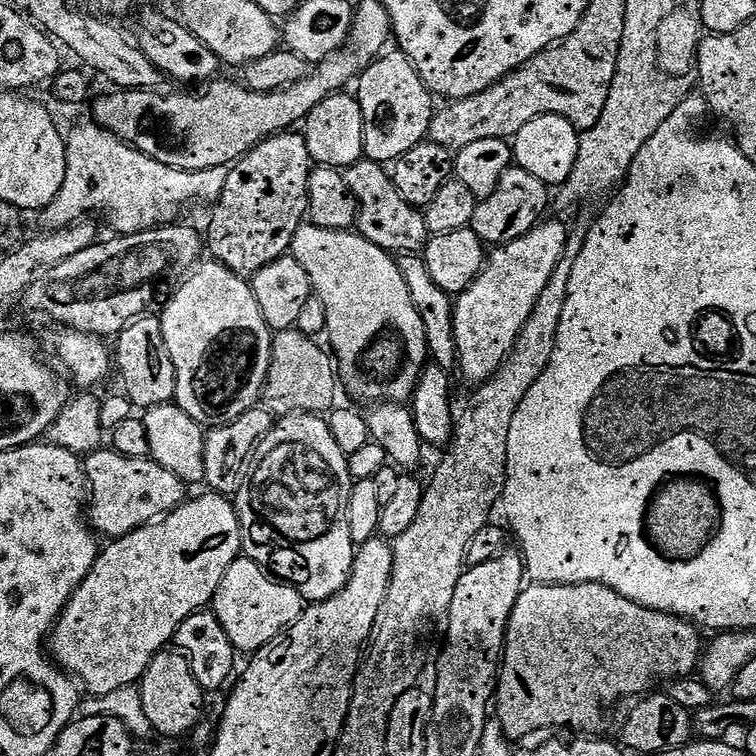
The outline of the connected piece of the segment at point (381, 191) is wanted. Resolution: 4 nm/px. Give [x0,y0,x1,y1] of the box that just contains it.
[343,158,430,254]

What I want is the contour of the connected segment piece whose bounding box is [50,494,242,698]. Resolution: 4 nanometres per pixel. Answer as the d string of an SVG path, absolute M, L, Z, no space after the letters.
M207 495L200 496L197 500L192 500L192 498L185 499L180 507L169 512L167 516L146 525L145 528L140 528L138 531L130 533L129 536L121 536L105 543L108 545L105 548L103 545L102 551L97 555L94 566L90 570L90 574L78 586L78 590L72 595L67 606L65 606L60 619L56 621L56 626L50 633L51 659L59 667L63 668L69 676L79 681L85 689L88 687L92 691L89 693L93 697L99 698L108 694L114 694L116 690L133 687L142 679L144 671L148 669L153 658L159 652L165 651L175 641L178 626L182 626L182 622L186 622L186 618L190 618L190 614L207 609L211 605L214 594L218 590L218 582L222 582L226 570L230 570L232 563L241 559L240 523L238 522L235 503L227 496Z

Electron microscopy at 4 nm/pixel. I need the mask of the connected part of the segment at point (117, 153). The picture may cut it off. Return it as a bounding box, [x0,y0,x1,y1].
[38,122,229,236]

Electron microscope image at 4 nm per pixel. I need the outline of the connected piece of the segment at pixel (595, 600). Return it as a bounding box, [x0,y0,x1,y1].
[494,584,702,742]

